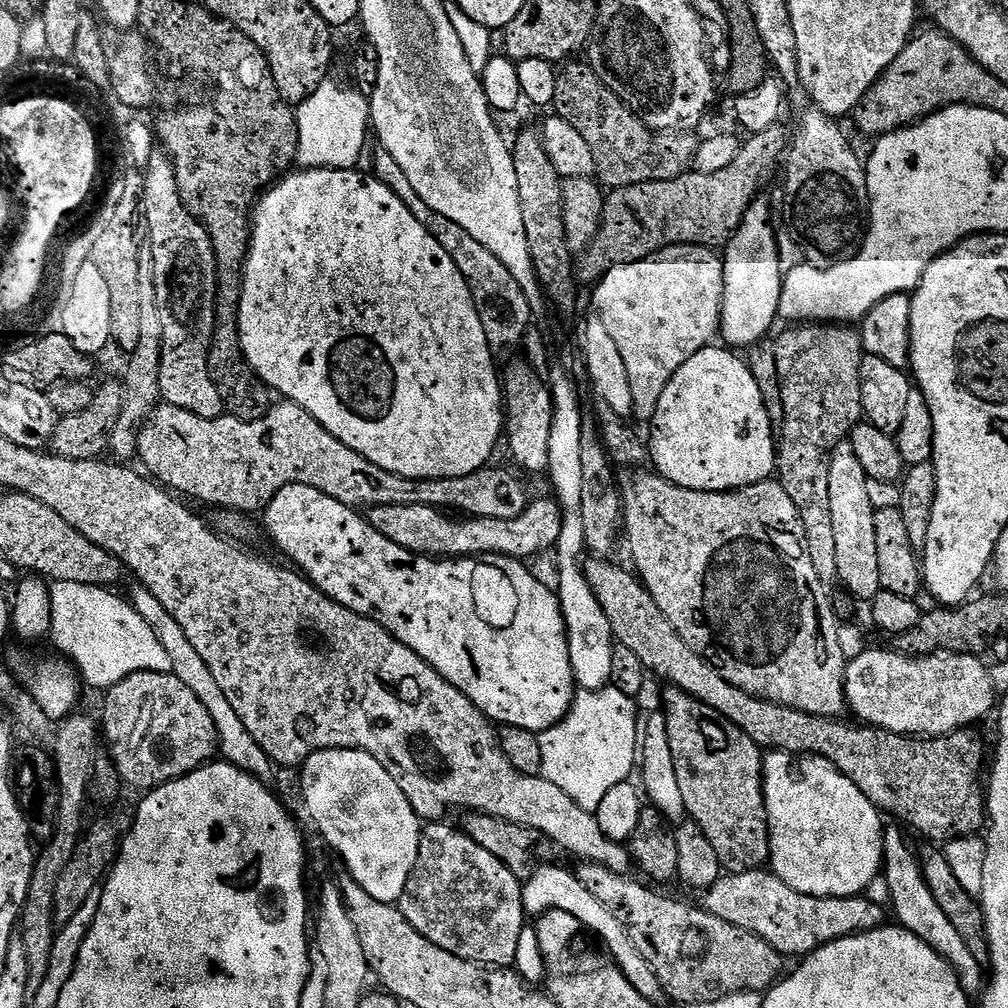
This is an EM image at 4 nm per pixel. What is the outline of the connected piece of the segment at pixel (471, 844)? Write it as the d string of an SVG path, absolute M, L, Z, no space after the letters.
M430 822L421 829L418 859L398 907L420 934L456 957L492 967L508 968L515 963L518 940L526 926L523 883L500 859L487 853L463 829L455 829L448 822Z

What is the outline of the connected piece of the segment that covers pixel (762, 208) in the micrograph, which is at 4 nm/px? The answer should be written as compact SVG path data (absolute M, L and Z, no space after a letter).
M757 198L750 202L738 230L728 240L722 252L724 262L724 289L722 290L722 310L720 311L719 335L724 336L723 343L736 350L747 350L753 344L759 344L764 336L772 328L772 323L777 323L780 307L778 298L782 294L782 282L784 272L780 267L780 255L776 238L777 229L771 228L772 216L768 213L768 204L763 198Z

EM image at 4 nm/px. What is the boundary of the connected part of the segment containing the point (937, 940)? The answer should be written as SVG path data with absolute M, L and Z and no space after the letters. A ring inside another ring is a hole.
M885 827L884 833L884 866L882 878L888 883L886 893L887 899L892 900L892 908L896 911L899 927L910 930L922 942L926 942L943 958L956 972L960 979L962 990L970 998L981 995L982 989L986 984L986 972L979 962L970 954L966 947L966 942L958 935L958 930L954 930L950 918L946 918L942 906L938 906L937 899L930 892L930 886L926 884L926 878L920 869L920 858L917 849L908 845L908 840L896 828Z

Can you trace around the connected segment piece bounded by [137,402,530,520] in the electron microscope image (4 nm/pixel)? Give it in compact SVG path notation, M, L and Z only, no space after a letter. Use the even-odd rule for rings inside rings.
M291 402L273 403L268 413L257 420L239 420L227 414L213 420L210 418L198 418L198 414L190 414L190 410L182 410L173 404L161 403L152 409L147 415L147 419L139 428L137 450L138 460L141 460L148 467L146 469L147 475L155 480L157 484L171 490L173 493L179 494L181 497L189 498L188 496L193 496L194 499L201 500L204 504L213 504L213 509L216 510L236 509L237 512L247 514L255 514L254 512L256 511L256 513L259 513L268 507L269 502L274 498L274 494L278 494L278 490L282 490L291 484L314 486L314 490L322 490L322 494L330 494L330 498L338 498L338 502L342 502L346 506L357 510L367 510L374 506L430 506L431 508L439 508L441 510L451 510L453 513L463 514L468 518L486 518L489 520L490 518L518 518L528 509L530 503L530 495L528 496L523 482L519 480L521 477L515 471L512 471L513 473L507 472L504 468L485 466L474 470L470 474L462 474L462 478L430 478L429 480L402 478L398 474L390 474L390 470L382 470L382 466L374 466L374 462L362 458L362 454L350 450L350 446L338 442L338 438L334 438L334 434L330 434L330 430L326 430L326 426L322 426L322 422L318 422L318 418L314 418L309 412L302 410L302 406Z

